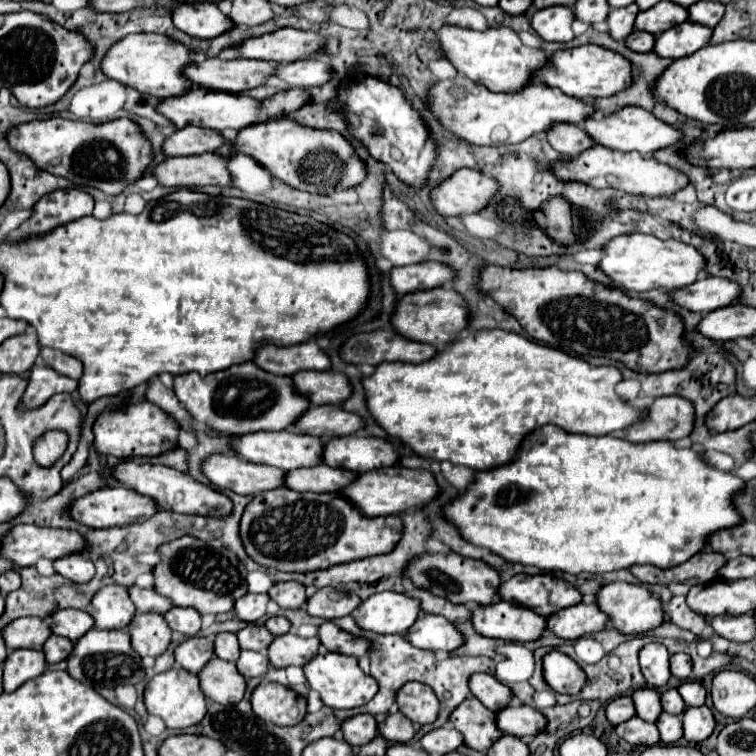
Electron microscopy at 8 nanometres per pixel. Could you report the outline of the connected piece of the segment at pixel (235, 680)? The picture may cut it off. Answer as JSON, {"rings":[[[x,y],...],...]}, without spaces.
{"rings":[[[216,656],[198,672],[198,678],[204,696],[218,704],[236,704],[246,690],[246,680],[238,674],[236,666]]]}

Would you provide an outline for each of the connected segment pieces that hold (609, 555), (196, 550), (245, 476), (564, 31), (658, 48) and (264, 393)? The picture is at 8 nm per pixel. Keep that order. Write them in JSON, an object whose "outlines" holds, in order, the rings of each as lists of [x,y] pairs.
{"outlines":[[[[542,426],[534,432],[530,432],[522,444],[516,450],[516,456],[502,466],[496,466],[492,470],[480,470],[474,474],[474,480],[466,488],[464,494],[456,496],[452,502],[442,506],[444,518],[458,528],[460,536],[474,544],[492,550],[494,554],[502,556],[508,562],[518,562],[524,566],[536,566],[540,570],[560,570],[568,574],[580,574],[580,572],[590,572],[590,574],[602,574],[602,572],[612,572],[612,570],[622,570],[630,568],[632,564],[654,564],[658,568],[672,568],[676,564],[686,562],[690,556],[700,552],[706,546],[706,536],[722,530],[722,528],[732,528],[740,524],[740,516],[732,506],[732,496],[744,488],[744,480],[710,468],[702,456],[694,450],[676,450],[672,442],[644,442],[644,444],[630,444],[628,440],[620,440],[614,436],[584,436],[584,434],[568,434],[560,430],[558,426]]],[[[180,536],[158,548],[160,562],[154,566],[154,590],[172,600],[174,606],[194,608],[200,614],[230,612],[234,602],[246,594],[246,568],[228,548],[214,550],[210,544]]],[[[212,454],[202,466],[202,474],[220,490],[232,490],[236,494],[254,494],[282,486],[284,470],[252,464],[232,454]]],[[[552,6],[544,10],[536,10],[530,24],[542,40],[548,42],[570,42],[574,38],[572,24],[574,14],[568,6]]],[[[684,22],[676,28],[670,28],[668,32],[658,34],[656,44],[654,44],[654,52],[658,56],[672,58],[672,60],[684,58],[684,56],[690,56],[692,52],[696,52],[698,48],[706,46],[710,36],[712,36],[712,28]]],[[[244,362],[230,366],[226,370],[212,374],[204,380],[196,374],[174,376],[174,392],[184,408],[196,420],[208,424],[216,432],[226,434],[250,434],[258,430],[284,430],[310,406],[310,402],[294,392],[292,380],[288,376],[274,376],[258,368],[254,362]]]]}

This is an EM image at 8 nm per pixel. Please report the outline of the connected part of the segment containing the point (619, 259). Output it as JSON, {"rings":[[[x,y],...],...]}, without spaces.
{"rings":[[[624,234],[604,244],[602,252],[604,256],[598,262],[598,268],[606,276],[610,276],[614,286],[626,292],[646,292],[654,288],[676,290],[676,288],[692,284],[698,278],[698,274],[702,274],[704,270],[702,254],[696,248],[682,244],[674,238],[660,240],[648,234]]]}

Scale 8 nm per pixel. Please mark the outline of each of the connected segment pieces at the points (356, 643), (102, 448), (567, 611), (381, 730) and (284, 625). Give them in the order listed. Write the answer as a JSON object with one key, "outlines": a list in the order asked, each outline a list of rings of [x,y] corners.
{"outlines":[[[[324,622],[318,628],[318,638],[320,638],[320,644],[330,652],[356,656],[356,658],[362,656],[364,652],[368,652],[368,642],[364,638],[356,638],[356,636],[340,630],[332,622]]],[[[144,400],[136,404],[128,404],[122,408],[104,410],[96,416],[96,422],[92,426],[94,432],[94,450],[102,456],[114,456],[114,458],[132,458],[132,456],[158,456],[170,448],[176,446],[180,426],[176,420],[172,420],[166,412],[162,412],[156,404]]],[[[576,604],[556,612],[556,616],[548,616],[546,620],[548,632],[564,640],[576,640],[584,634],[604,630],[608,624],[608,616],[600,612],[596,604]]],[[[392,712],[384,722],[378,724],[378,734],[388,742],[408,742],[414,736],[414,726],[404,714]]],[[[272,616],[266,620],[264,626],[268,628],[268,632],[272,632],[272,636],[280,636],[290,630],[290,622],[284,616]]]]}

